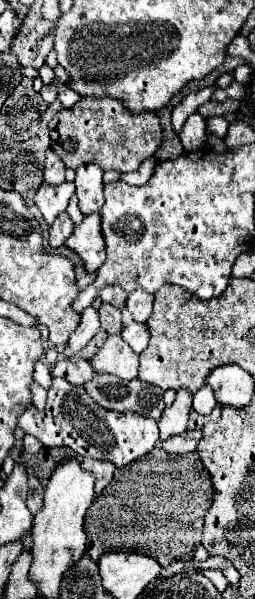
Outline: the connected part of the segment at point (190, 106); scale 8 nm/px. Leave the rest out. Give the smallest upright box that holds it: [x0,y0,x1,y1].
[171,86,217,134]

